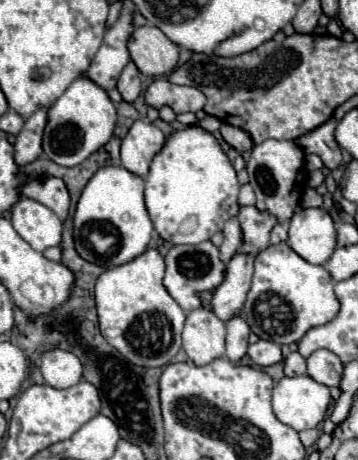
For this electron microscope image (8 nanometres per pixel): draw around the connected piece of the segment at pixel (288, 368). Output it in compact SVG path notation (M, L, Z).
M297 351L291 353L283 363L285 363L285 375L287 377L295 377L295 375L305 375L307 373L305 357L301 357Z

